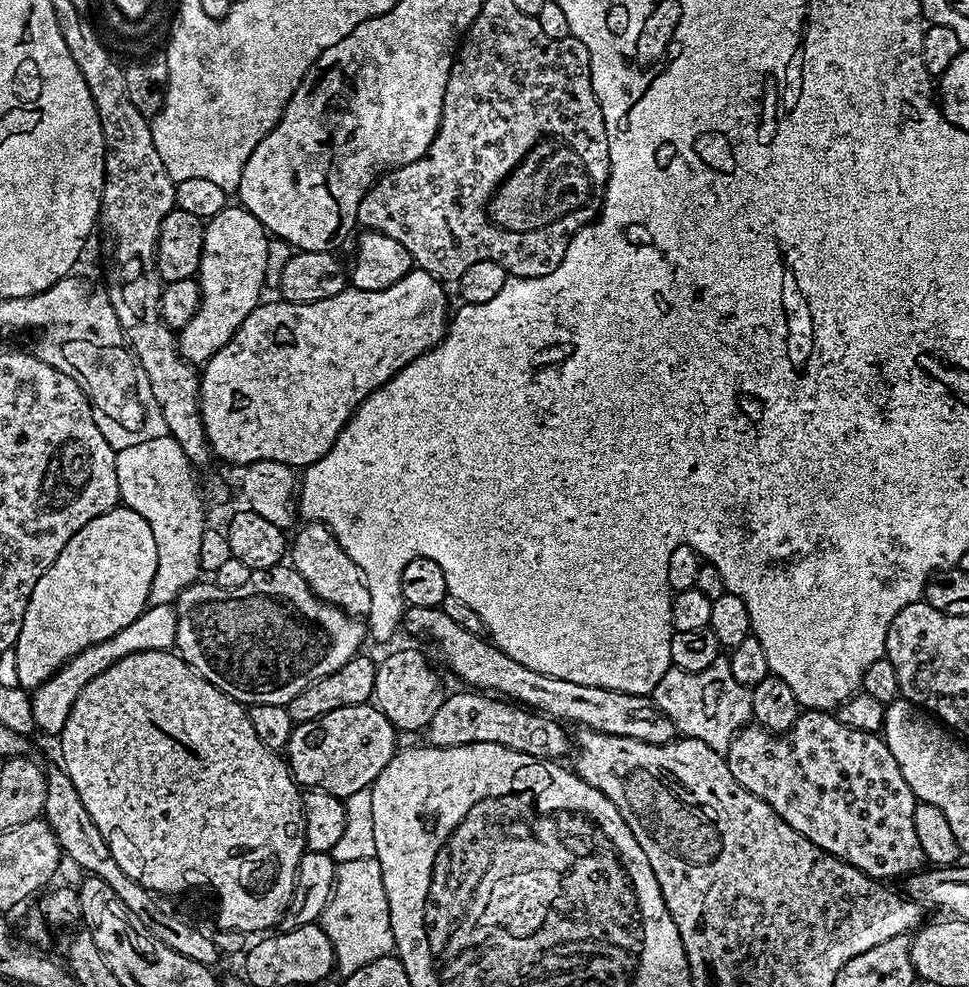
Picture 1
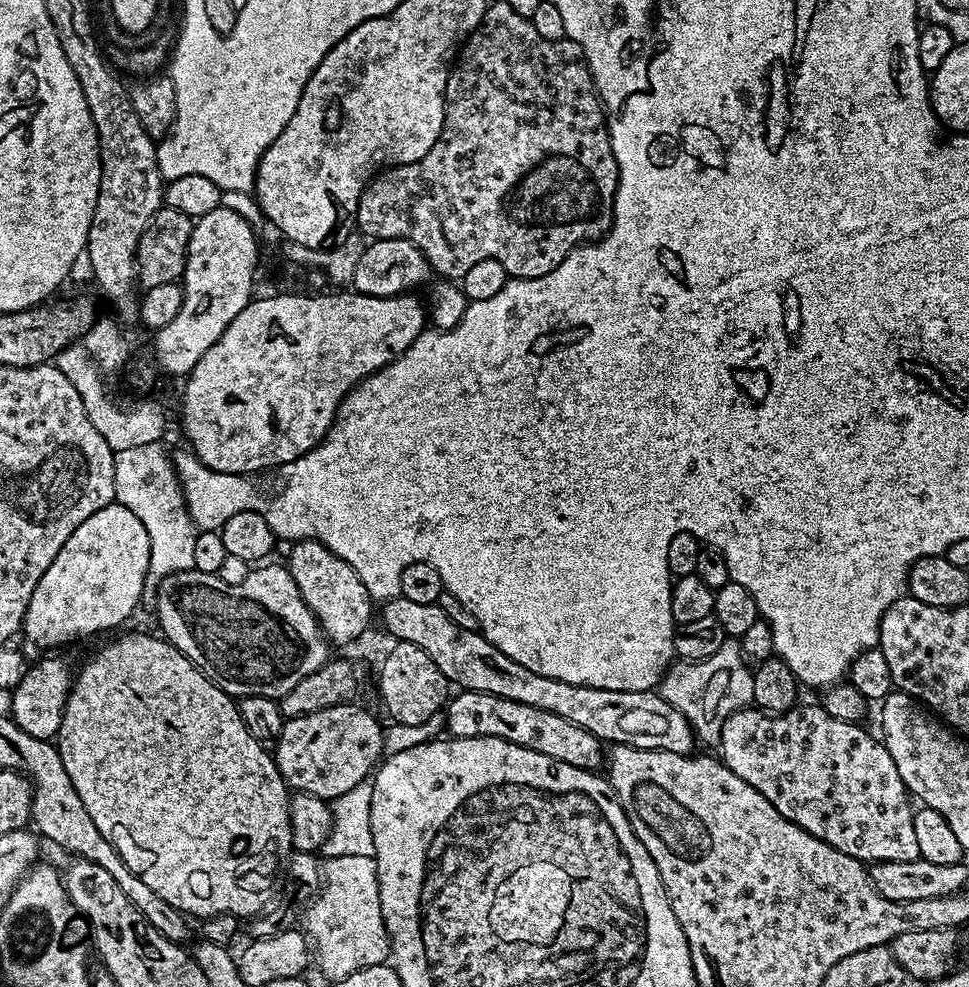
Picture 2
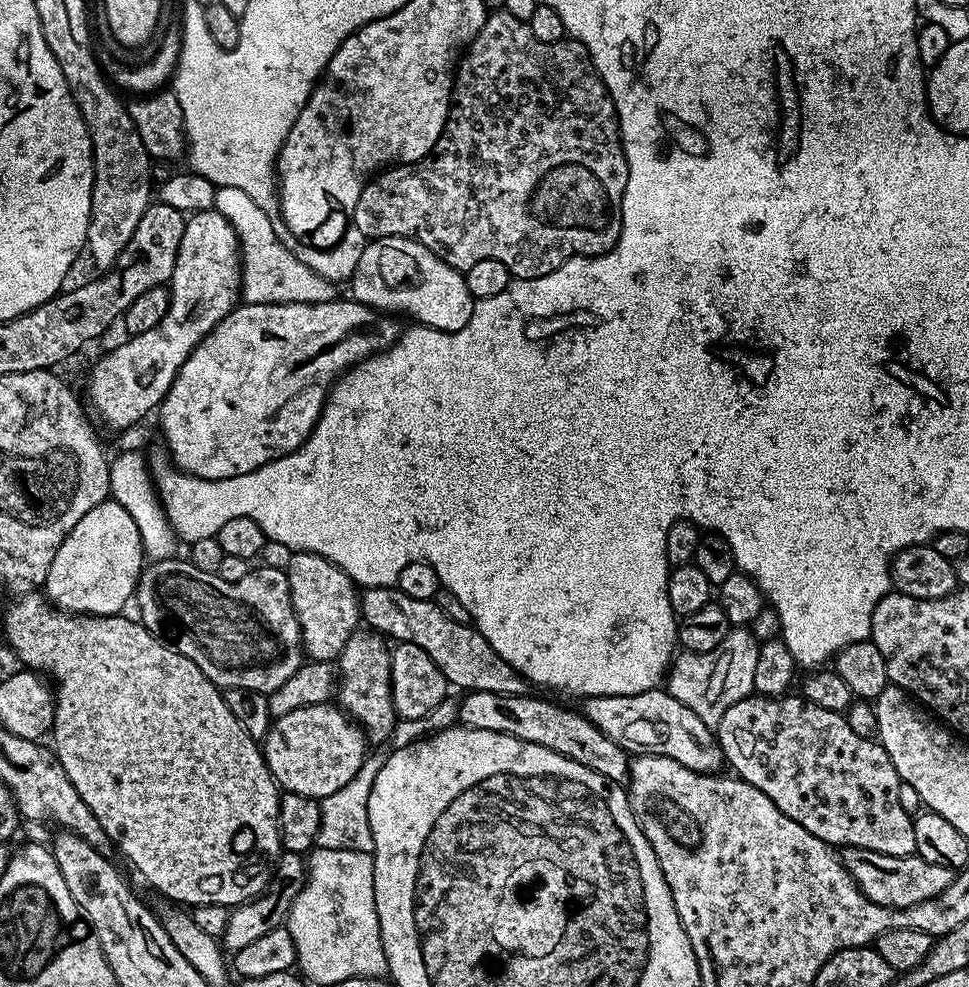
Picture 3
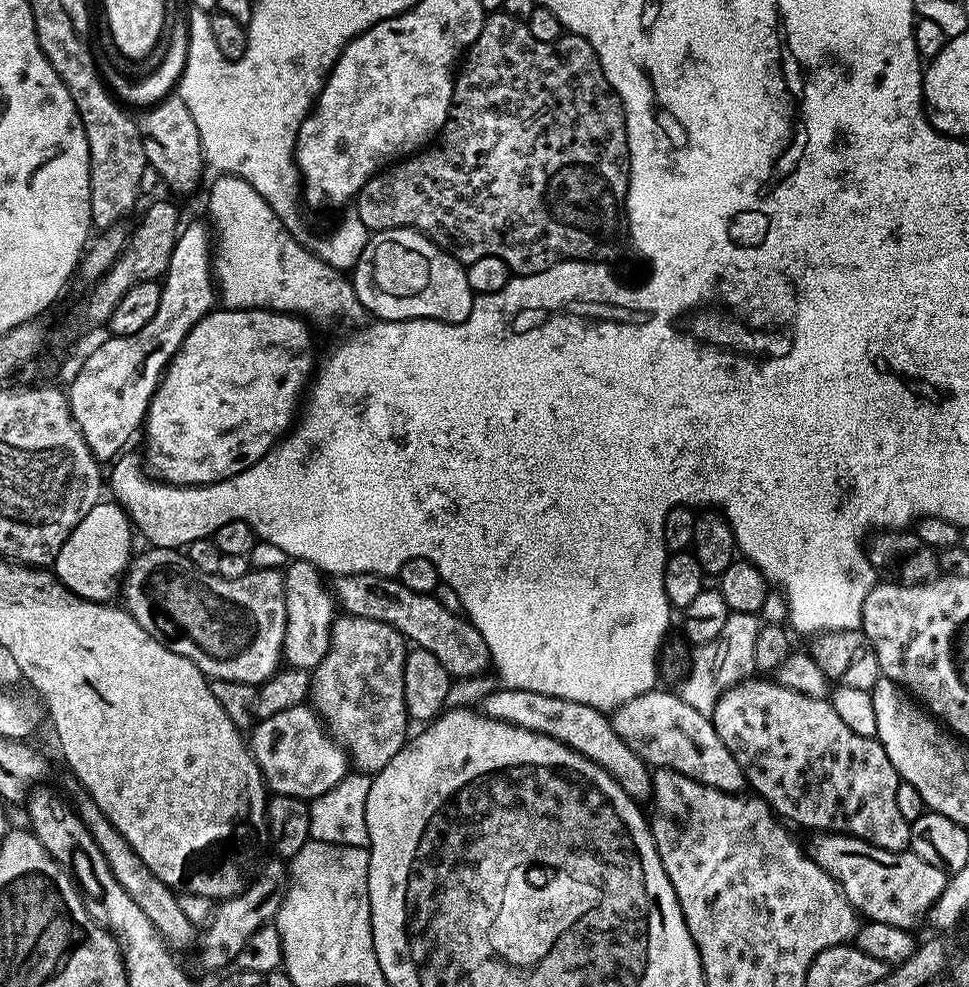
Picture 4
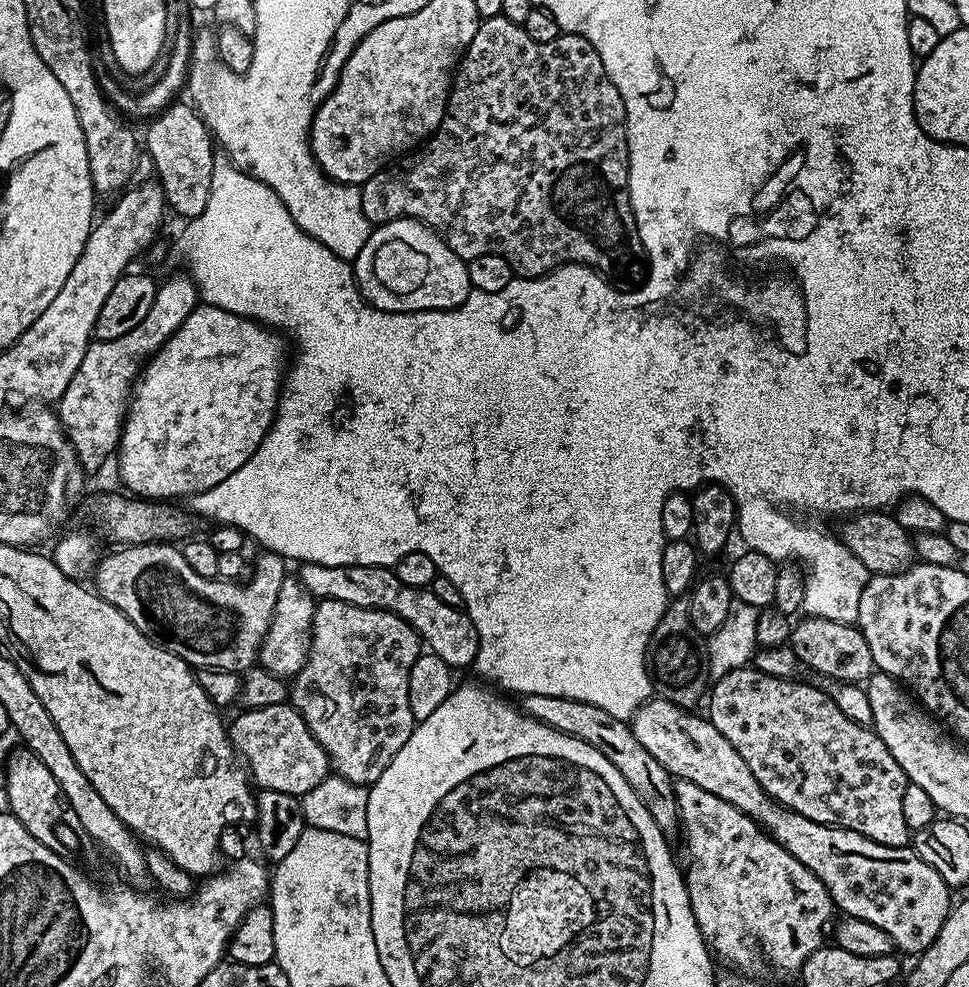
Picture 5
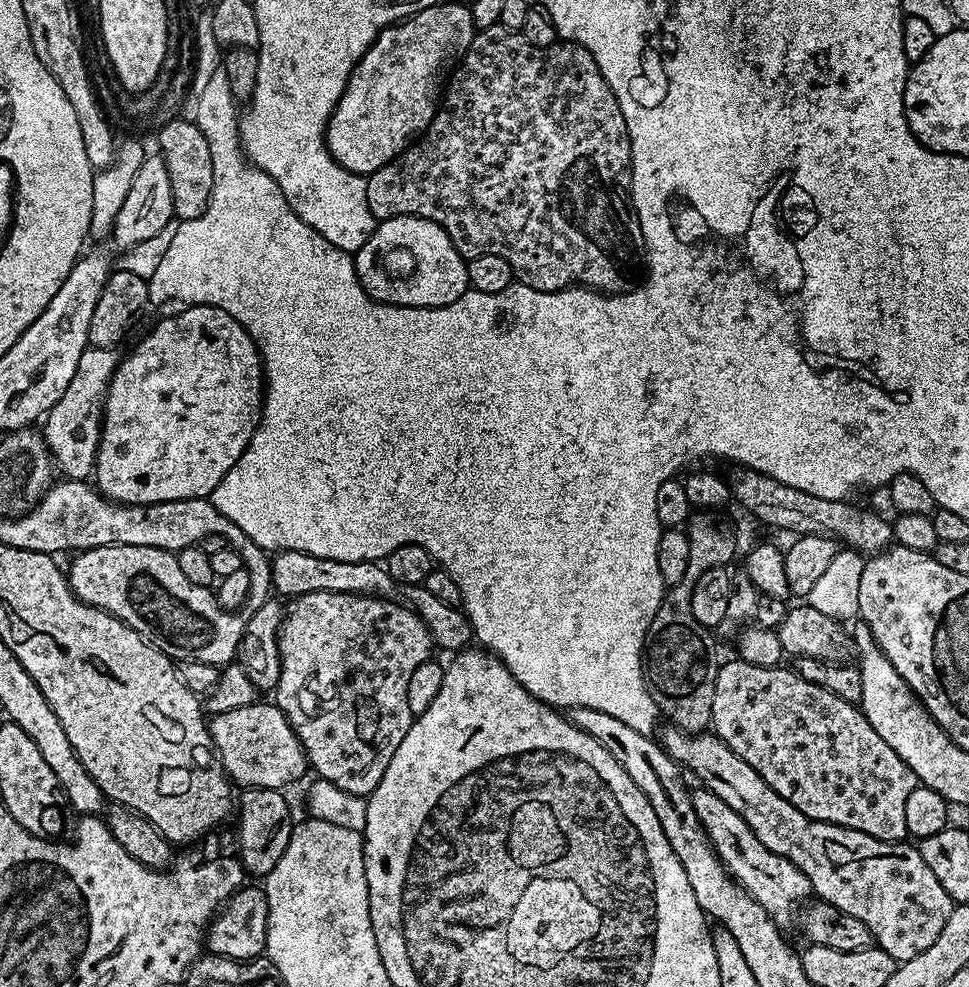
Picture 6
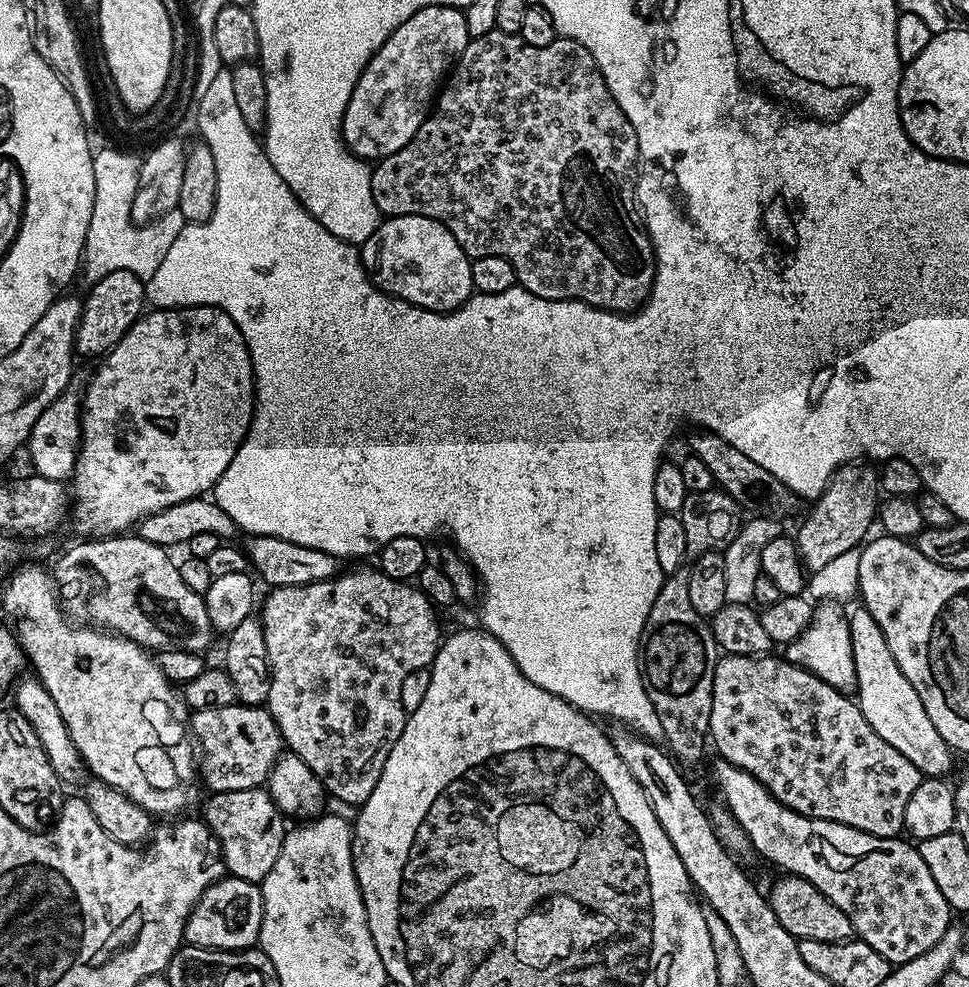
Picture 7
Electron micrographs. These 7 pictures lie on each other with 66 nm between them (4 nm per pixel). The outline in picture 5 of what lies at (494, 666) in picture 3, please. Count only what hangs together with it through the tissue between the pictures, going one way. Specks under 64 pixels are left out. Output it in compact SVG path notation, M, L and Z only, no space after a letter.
M300 564L298 579L306 591L317 601L337 600L350 606L377 608L390 614L398 614L420 635L427 651L433 652L449 669L475 665L480 655L478 630L472 619L461 609L446 606L427 588L415 588L398 582L392 568L374 566L322 566L321 564Z

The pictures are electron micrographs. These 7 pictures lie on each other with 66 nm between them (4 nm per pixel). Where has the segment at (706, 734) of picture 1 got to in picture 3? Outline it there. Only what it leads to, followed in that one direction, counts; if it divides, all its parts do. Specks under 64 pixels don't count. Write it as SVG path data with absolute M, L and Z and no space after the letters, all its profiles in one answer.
M736 626L729 630L722 642L718 642L718 646L714 646L714 650L681 651L671 661L666 673L666 691L678 698L682 706L690 706L708 728L715 730L722 722L722 714L726 714L734 702L742 702L753 695L759 648L756 637L747 627Z

